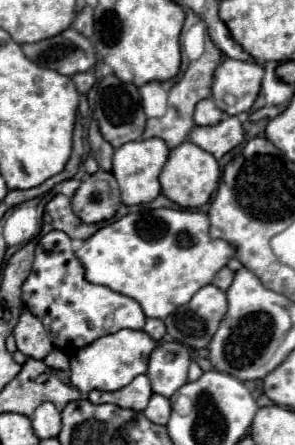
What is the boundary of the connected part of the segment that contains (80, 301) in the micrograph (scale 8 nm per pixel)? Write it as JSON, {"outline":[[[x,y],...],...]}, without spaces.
{"outline":[[[53,230],[39,238],[31,274],[23,284],[21,302],[43,322],[55,348],[67,354],[89,346],[101,336],[115,334],[121,328],[141,330],[145,324],[145,314],[133,298],[85,280],[85,268],[75,258],[73,240],[61,230]]]}

